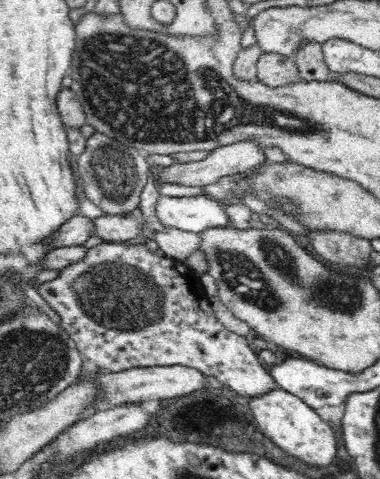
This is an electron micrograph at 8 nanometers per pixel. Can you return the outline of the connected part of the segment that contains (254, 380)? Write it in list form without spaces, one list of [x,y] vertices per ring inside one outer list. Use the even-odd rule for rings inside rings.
[[[102,243],[89,248],[84,260],[61,269],[59,278],[42,283],[37,292],[56,310],[61,327],[74,340],[81,355],[104,373],[182,365],[203,372],[213,383],[229,387],[248,399],[279,388],[267,366],[249,345],[249,337],[231,332],[218,322],[199,278],[184,262],[160,252],[152,253],[144,244]]]

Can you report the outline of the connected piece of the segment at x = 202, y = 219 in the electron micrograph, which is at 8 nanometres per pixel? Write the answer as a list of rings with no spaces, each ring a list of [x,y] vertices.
[[[160,195],[155,204],[155,214],[164,227],[186,232],[200,233],[229,226],[225,206],[207,195]]]

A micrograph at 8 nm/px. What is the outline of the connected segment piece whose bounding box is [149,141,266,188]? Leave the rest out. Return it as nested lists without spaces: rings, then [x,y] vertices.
[[[240,141],[237,143],[238,144],[224,146],[224,148],[218,148],[218,150],[210,152],[210,156],[208,156],[206,160],[174,163],[170,166],[149,164],[149,169],[156,184],[168,183],[201,188],[214,184],[219,178],[222,178],[222,176],[244,172],[244,170],[248,170],[258,163],[264,164],[266,158],[258,147],[258,144],[255,144],[254,141]]]

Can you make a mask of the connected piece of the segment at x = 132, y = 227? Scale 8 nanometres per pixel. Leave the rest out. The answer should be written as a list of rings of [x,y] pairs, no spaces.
[[[140,208],[134,210],[128,216],[110,216],[105,218],[96,218],[95,234],[104,238],[104,240],[113,240],[114,242],[124,242],[143,236],[144,218]]]

